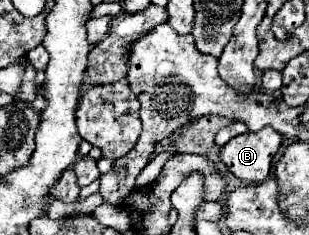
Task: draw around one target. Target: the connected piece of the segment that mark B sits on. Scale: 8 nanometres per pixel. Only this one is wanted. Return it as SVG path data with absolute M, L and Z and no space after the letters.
M273 128L239 134L221 148L221 160L239 180L261 182L269 176L271 160L281 140L283 136Z

